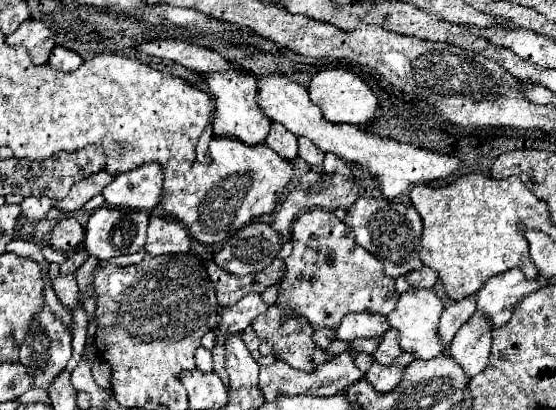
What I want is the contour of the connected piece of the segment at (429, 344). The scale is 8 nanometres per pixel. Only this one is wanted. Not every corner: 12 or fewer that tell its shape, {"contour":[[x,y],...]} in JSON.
{"contour":[[411,288],[387,314],[397,344],[429,360],[443,302],[435,290]]}

